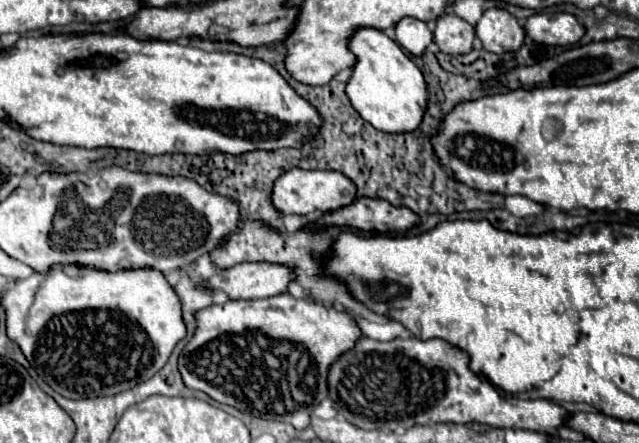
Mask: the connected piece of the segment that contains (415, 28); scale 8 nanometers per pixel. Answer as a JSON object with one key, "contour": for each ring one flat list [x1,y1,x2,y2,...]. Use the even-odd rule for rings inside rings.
{"contour":[[404,17,398,25,396,25,396,39,398,39,398,45,414,55,414,57,422,57,426,47,434,41,432,39,432,31,428,29,428,25,424,21,418,21,418,19,412,19,412,17]]}

